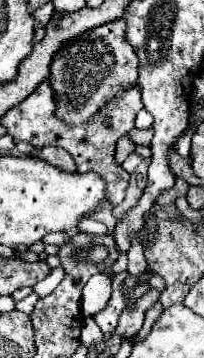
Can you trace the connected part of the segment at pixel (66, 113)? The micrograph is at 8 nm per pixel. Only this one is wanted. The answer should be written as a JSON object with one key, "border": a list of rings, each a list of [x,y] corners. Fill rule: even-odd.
{"border":[[[126,22],[102,24],[72,42],[64,44],[50,66],[50,84],[56,92],[56,114],[68,124],[86,122],[98,106],[104,106],[120,88],[132,86],[138,80],[138,56],[126,42]]]}

